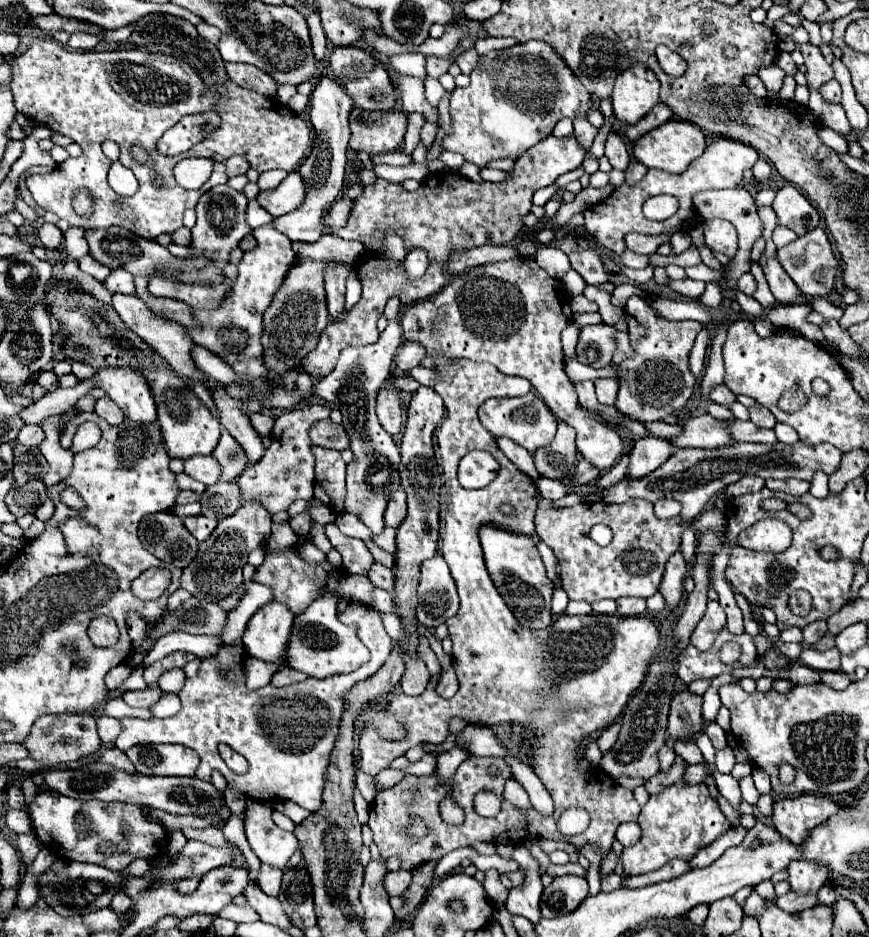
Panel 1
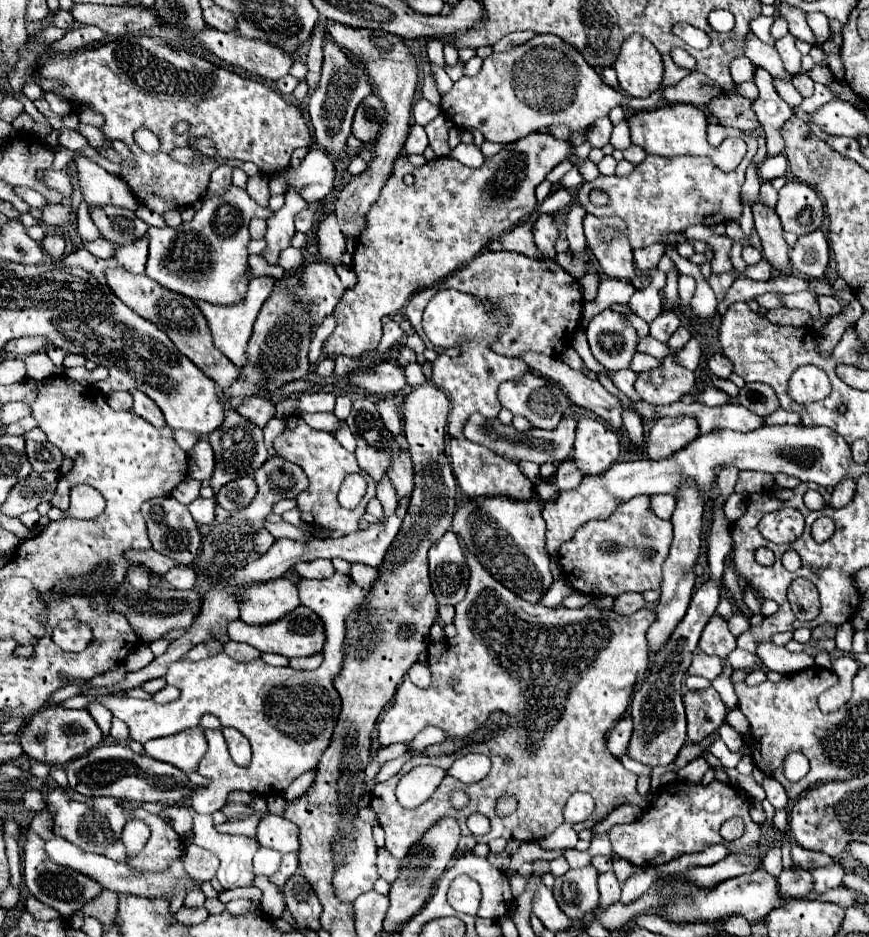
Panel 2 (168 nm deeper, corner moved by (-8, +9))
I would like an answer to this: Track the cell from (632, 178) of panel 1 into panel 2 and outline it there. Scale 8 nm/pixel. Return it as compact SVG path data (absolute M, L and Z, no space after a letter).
M630 145L630 149L624 149L622 155L624 155L626 161L630 161L630 163L634 163L634 165L638 165L638 163L642 163L642 161L646 159L644 149L638 147L638 145Z

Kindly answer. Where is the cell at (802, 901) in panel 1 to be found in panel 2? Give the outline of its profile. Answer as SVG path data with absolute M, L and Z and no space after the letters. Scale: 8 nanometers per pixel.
M834 859L830 865L814 869L812 875L814 875L814 889L812 891L822 893L822 891L828 891L828 889L840 887L842 877L844 877L844 867L842 867L840 859Z

